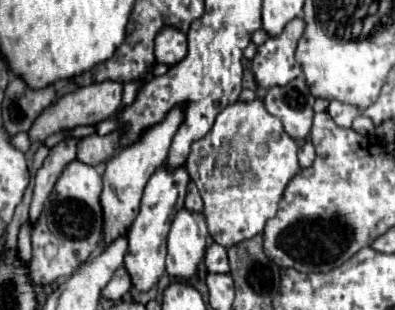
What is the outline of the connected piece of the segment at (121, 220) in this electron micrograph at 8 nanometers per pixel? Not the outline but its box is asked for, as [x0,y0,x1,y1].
[100,104,186,244]

